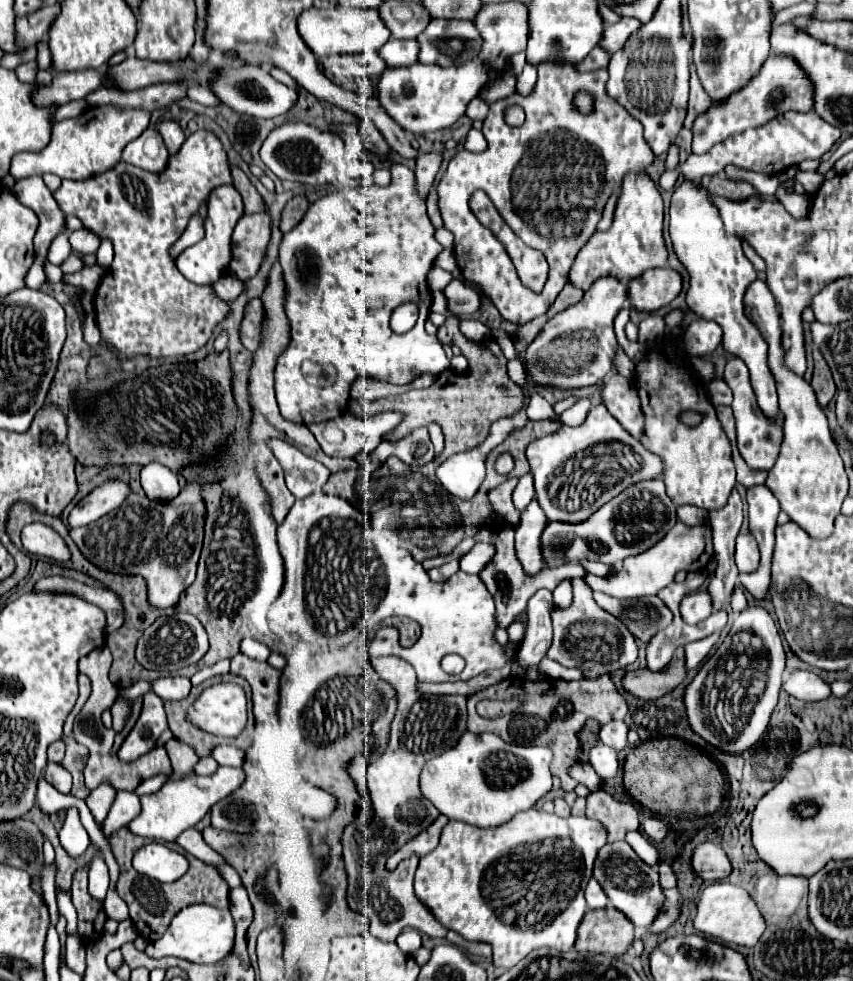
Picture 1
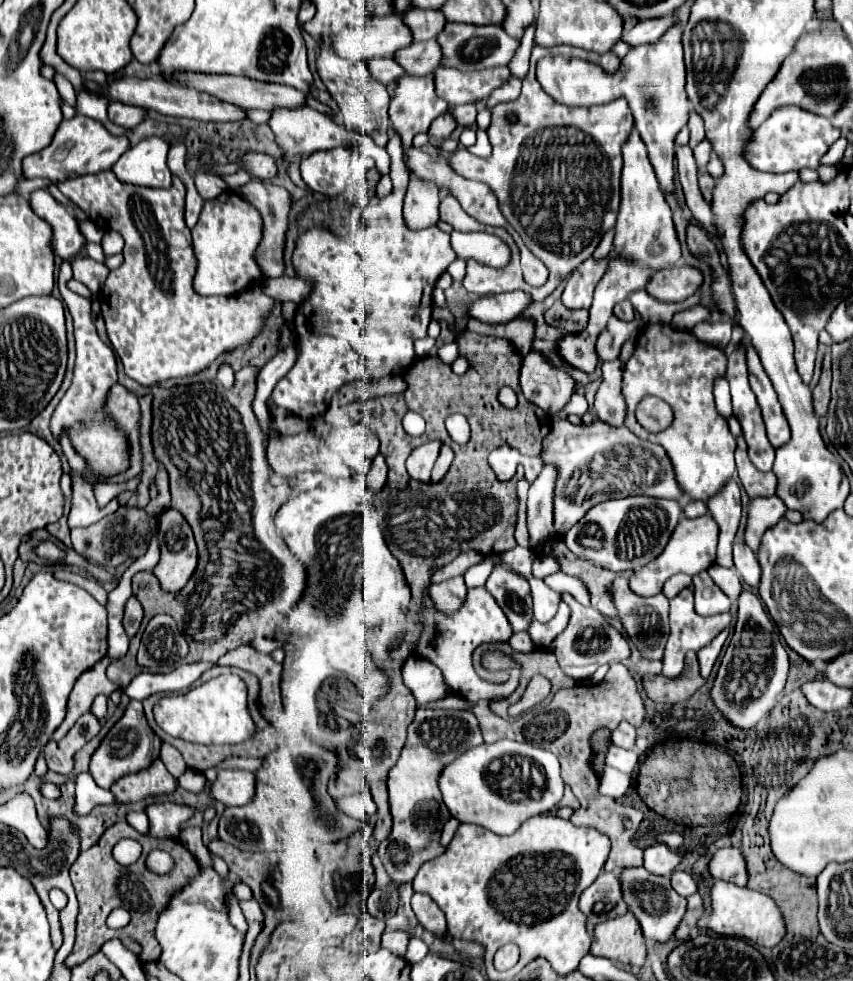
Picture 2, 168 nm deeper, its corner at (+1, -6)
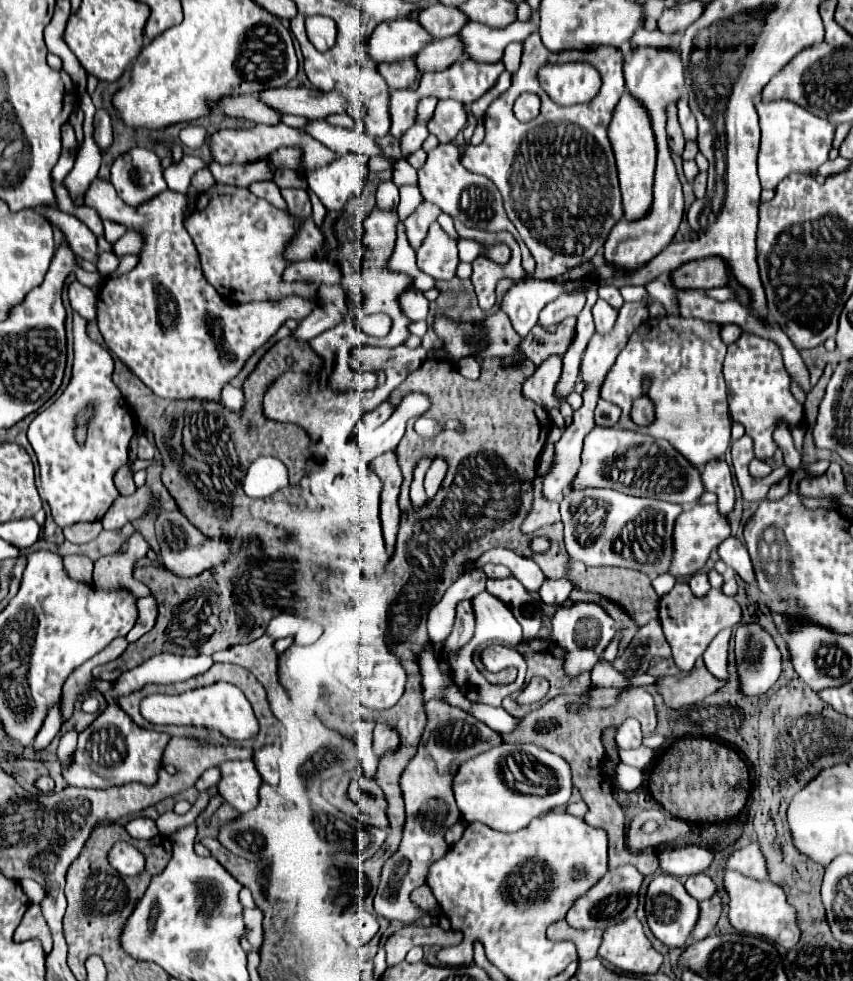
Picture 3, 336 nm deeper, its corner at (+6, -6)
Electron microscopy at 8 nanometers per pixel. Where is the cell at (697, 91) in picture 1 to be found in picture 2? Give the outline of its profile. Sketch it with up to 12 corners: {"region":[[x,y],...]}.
{"region":[[690,113],[690,147],[704,139],[704,119],[698,113]]}

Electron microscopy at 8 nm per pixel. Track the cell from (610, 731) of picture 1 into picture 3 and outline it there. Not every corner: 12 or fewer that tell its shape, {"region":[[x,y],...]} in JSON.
{"region":[[637,719],[617,729],[617,745],[635,749],[643,741]]}

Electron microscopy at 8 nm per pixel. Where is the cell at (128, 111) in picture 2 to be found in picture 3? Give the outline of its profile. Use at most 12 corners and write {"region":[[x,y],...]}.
{"region":[[99,109],[93,117],[93,139],[105,153],[113,143],[111,117]]}

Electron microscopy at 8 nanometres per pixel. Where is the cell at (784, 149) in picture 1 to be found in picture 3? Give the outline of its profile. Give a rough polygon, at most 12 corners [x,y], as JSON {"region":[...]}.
{"region":[[761,101],[759,179],[815,175],[833,125],[791,101]]}

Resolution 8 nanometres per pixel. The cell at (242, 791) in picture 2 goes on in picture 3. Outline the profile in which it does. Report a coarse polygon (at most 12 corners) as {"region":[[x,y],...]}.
{"region":[[253,759],[221,765],[219,795],[241,813],[257,807]]}

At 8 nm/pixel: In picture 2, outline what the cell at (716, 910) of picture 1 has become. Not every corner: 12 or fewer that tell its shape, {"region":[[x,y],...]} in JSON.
{"region":[[714,881],[700,929],[774,947],[786,933],[768,895]]}

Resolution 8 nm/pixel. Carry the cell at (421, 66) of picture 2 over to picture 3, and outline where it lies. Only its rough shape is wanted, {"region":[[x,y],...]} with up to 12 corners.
{"region":[[459,35],[435,39],[417,55],[421,73],[463,57]]}

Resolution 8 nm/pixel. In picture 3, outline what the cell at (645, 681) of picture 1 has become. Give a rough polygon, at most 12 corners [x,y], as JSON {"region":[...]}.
{"region":[[699,659],[687,673],[659,677],[671,709],[693,705],[725,685]]}

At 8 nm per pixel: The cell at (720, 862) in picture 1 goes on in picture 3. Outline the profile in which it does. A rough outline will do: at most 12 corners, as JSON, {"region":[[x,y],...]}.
{"region":[[755,841],[729,857],[727,869],[767,879],[767,863]]}

